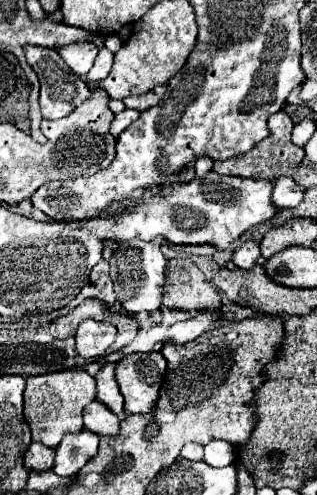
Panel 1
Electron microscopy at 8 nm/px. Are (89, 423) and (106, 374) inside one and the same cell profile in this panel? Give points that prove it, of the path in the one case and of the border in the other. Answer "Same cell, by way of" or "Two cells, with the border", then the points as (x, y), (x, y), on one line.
Two cells, with the border (96, 400), (101, 401), (102, 403), (104, 403), (104, 405), (107, 405), (108, 409), (111, 409), (121, 420)

